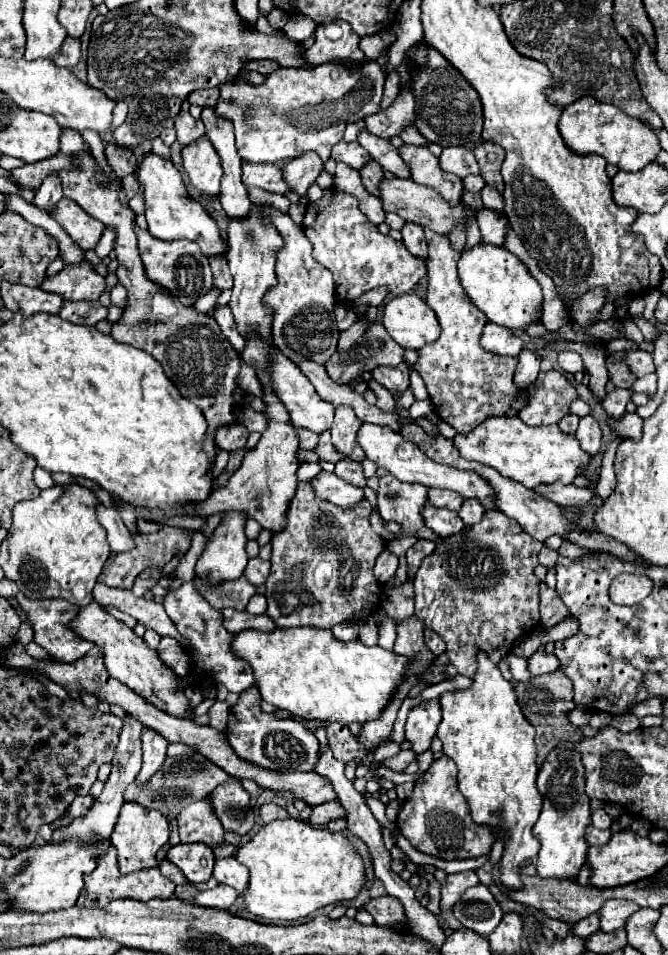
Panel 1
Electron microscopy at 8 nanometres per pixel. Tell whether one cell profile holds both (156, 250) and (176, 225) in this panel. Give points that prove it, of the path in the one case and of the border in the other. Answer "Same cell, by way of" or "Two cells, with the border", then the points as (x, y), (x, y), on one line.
Two cells, with the border (148, 230), (153, 237), (160, 240), (188, 239), (195, 242), (199, 245), (203, 255), (208, 256)

